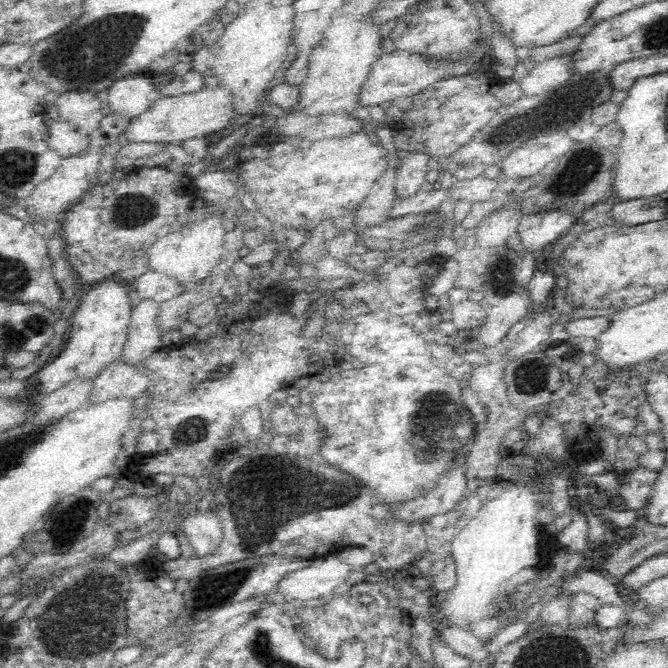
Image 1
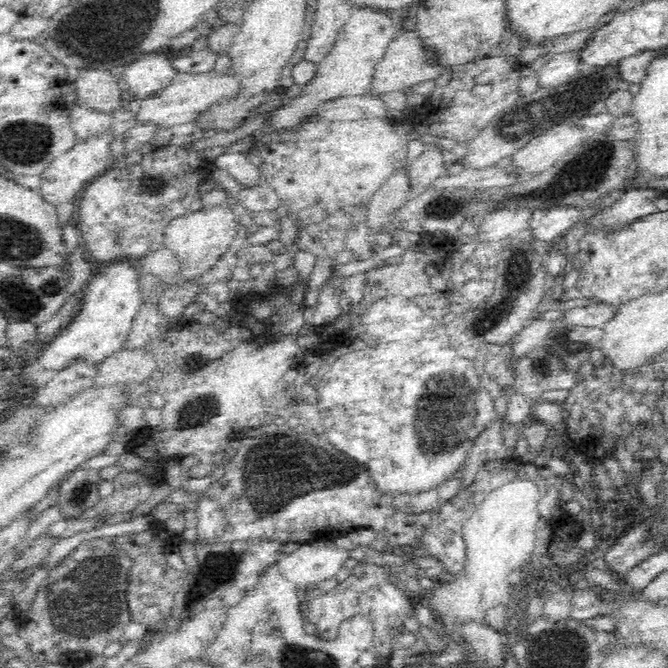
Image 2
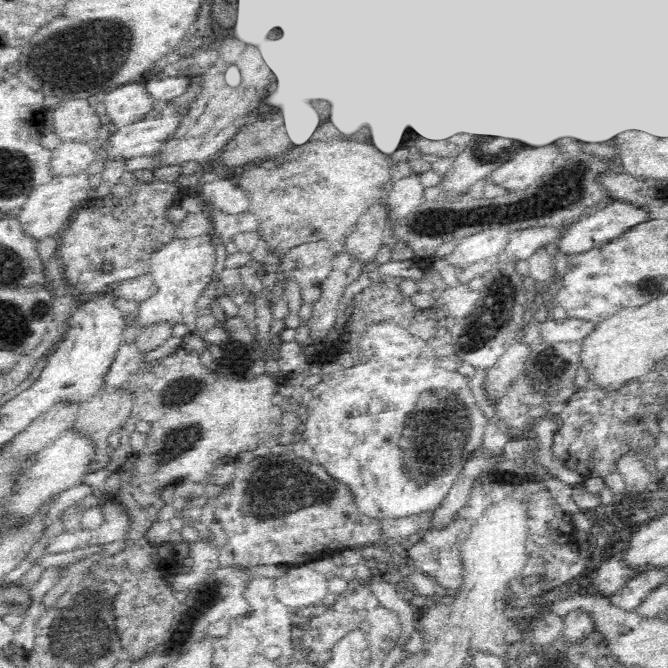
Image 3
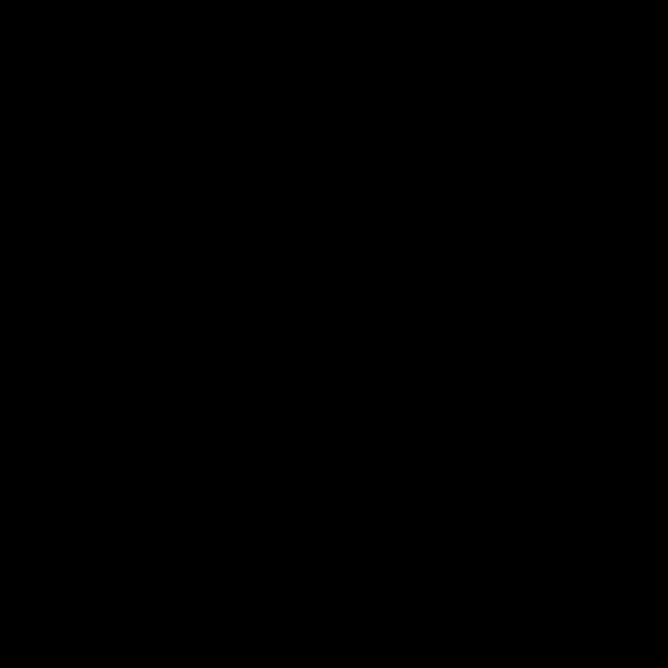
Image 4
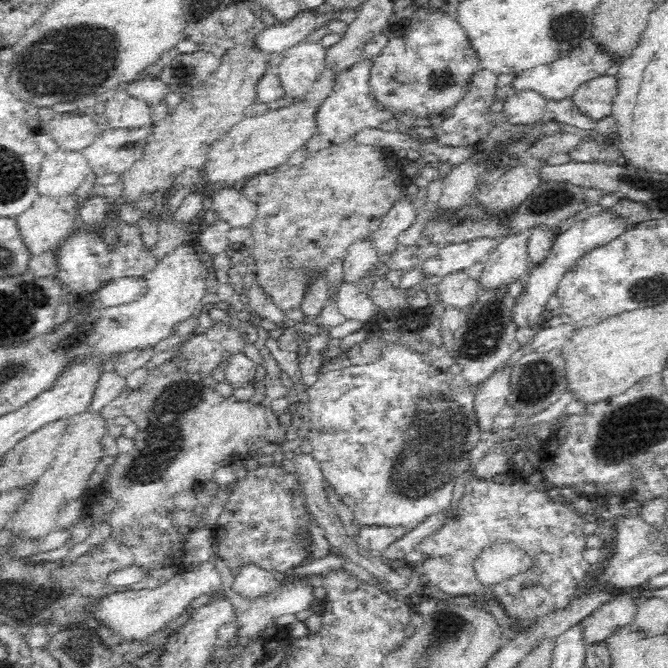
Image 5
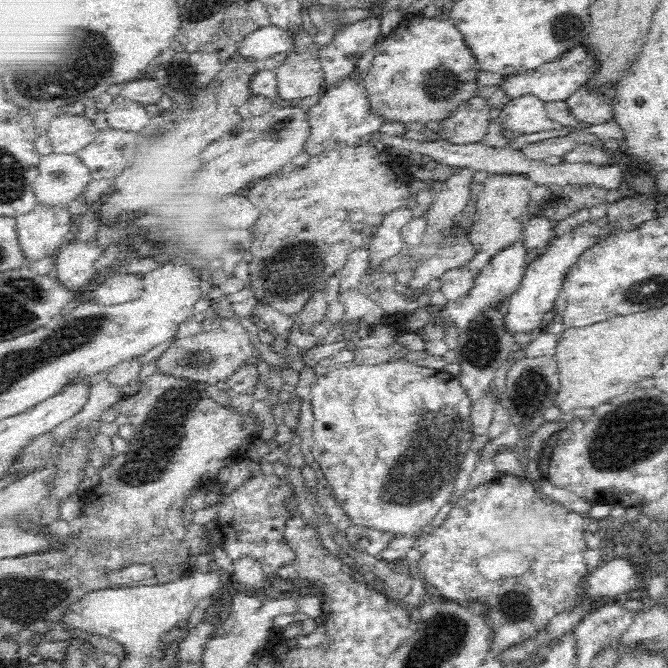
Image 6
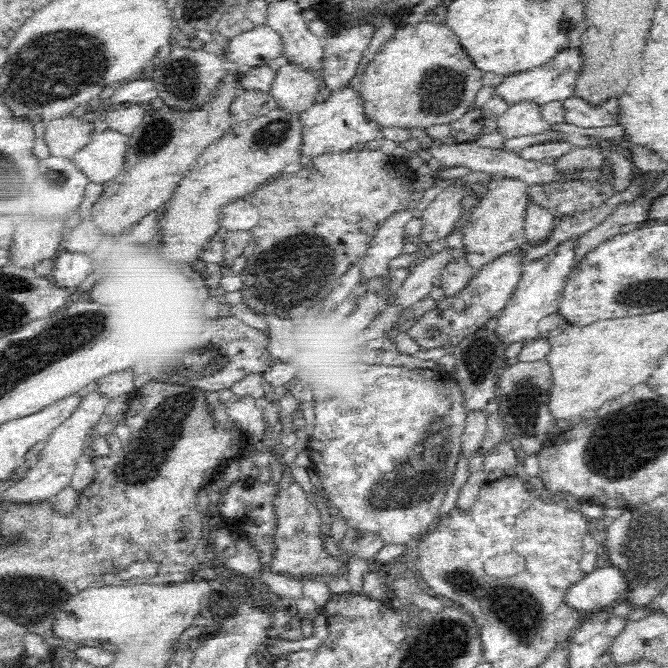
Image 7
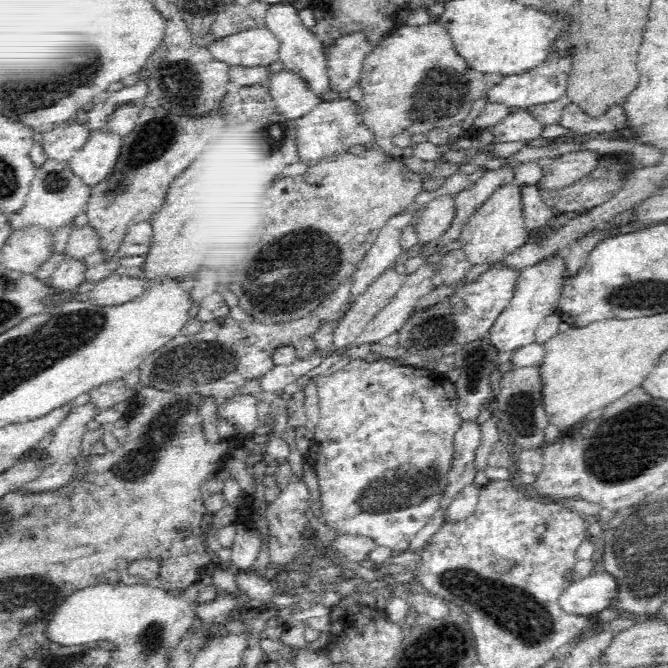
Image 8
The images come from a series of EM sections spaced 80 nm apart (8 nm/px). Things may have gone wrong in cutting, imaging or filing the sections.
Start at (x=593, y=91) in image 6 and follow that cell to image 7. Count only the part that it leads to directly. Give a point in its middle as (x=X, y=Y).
(x=579, y=112)

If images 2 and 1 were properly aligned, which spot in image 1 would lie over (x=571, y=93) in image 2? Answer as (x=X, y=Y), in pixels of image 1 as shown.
(x=552, y=107)

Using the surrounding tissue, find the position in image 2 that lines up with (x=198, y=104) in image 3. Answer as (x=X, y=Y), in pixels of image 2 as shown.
(x=218, y=81)

